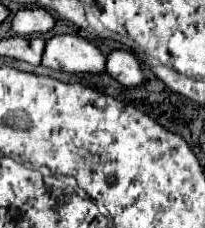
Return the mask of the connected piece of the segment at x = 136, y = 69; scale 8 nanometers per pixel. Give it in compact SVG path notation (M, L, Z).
M115 50L107 56L107 74L119 80L127 88L135 88L143 84L143 74L139 60L125 50Z

